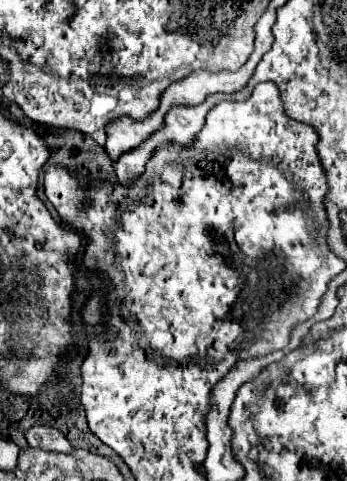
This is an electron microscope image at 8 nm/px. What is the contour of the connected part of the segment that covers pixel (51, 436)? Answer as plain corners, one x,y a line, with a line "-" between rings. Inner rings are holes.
32,426
26,432
26,440
28,440
30,448
40,448
40,450
48,450
48,452
70,454
74,450
70,446
70,442
64,438
64,434
60,434
58,430
50,428
50,426

